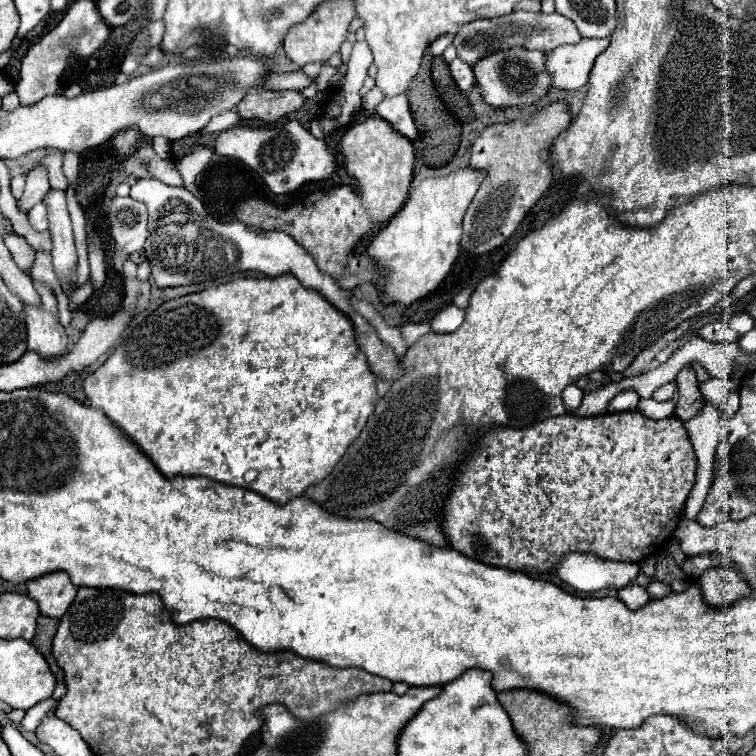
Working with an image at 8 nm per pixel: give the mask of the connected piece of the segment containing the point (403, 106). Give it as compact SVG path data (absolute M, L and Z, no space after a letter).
M393 96L393 98L383 98L383 102L375 110L383 120L387 120L399 134L403 134L409 140L419 138L419 130L415 126L407 96Z

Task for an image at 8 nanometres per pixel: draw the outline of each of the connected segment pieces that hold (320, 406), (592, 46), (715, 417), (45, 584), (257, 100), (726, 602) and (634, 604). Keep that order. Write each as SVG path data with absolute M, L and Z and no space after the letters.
M281 276L281 278L235 278L231 282L211 286L203 292L163 302L117 346L117 350L107 358L103 366L87 374L83 388L89 406L103 410L103 414L133 444L137 444L147 458L153 460L153 464L157 466L159 472L165 474L165 478L207 476L229 486L249 488L273 502L285 504L301 496L311 484L323 480L339 462L339 458L345 454L347 446L359 436L367 418L373 414L377 402L375 380L377 376L369 372L365 356L357 352L357 344L353 340L353 324L349 324L349 318L345 318L343 312L337 312L337 308L333 308L319 292L305 290L297 280L293 280L293 276Z
M585 38L573 46L561 46L555 48L547 54L547 70L553 76L553 86L555 88L563 88L563 90L579 90L581 86L587 84L589 80L589 72L593 68L595 58L609 46L607 38Z
M705 402L701 412L695 418L685 422L691 444L697 454L697 480L685 502L685 518L689 518L689 520L697 518L699 510L705 504L707 492L711 488L715 448L719 442L719 422L721 422L721 414L719 414L717 406L711 402Z
M53 572L29 580L27 592L33 600L37 600L43 616L61 618L67 612L69 604L75 600L77 586L71 582L71 578L65 572Z
M255 88L241 100L237 106L237 114L243 120L257 118L265 124L277 122L279 118L299 110L303 106L303 96L297 90L267 90L267 88Z
M731 566L707 570L699 578L697 586L701 588L701 596L707 602L707 606L717 610L729 608L751 594L751 588L739 578L737 572L733 572Z
M627 584L625 588L621 588L621 590L617 592L617 596L619 596L619 598L625 602L625 606L631 608L631 610L639 610L639 608L643 608L643 606L651 600L649 592L647 592L643 586L639 586L639 584Z

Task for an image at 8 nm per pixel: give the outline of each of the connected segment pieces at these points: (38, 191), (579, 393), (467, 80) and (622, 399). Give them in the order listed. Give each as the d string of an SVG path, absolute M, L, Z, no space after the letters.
M37 168L33 170L29 176L27 176L27 186L25 186L25 192L23 196L17 200L17 208L19 212L29 212L37 202L43 200L45 192L49 192L49 180L45 176L45 170L43 168Z
M571 384L563 390L563 402L565 402L567 410L575 410L581 404L581 400L583 400L583 390L577 388L575 384Z
M455 58L455 60L449 64L449 68L451 68L451 74L453 74L457 86L459 86L463 92L469 92L469 90L475 86L475 76L473 76L473 70L471 70L469 64L465 64L463 60Z
M625 390L625 392L617 394L617 396L609 402L607 412L627 412L627 410L637 408L637 402L639 402L637 392L633 392L633 390Z

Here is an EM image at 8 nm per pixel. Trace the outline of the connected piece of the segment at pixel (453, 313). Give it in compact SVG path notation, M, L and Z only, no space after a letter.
M451 304L435 314L431 326L435 332L453 332L463 324L463 320L465 320L465 310Z

